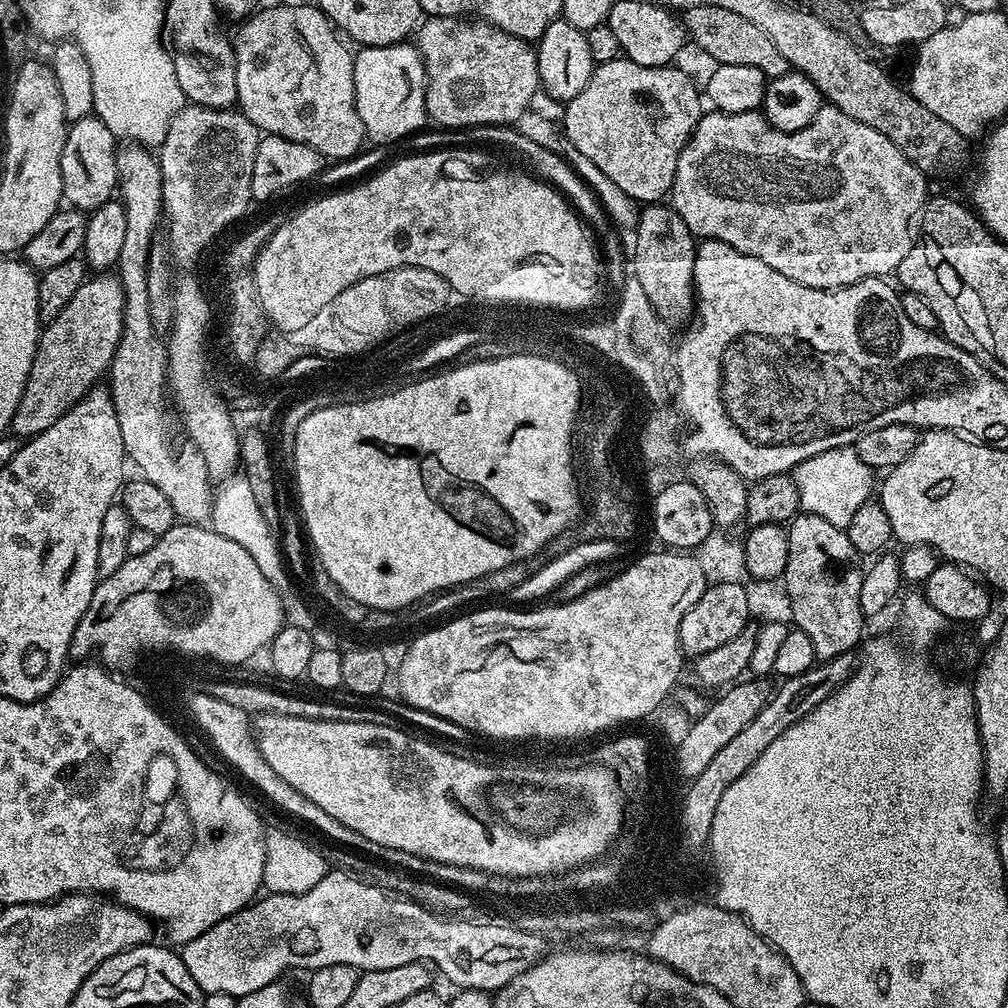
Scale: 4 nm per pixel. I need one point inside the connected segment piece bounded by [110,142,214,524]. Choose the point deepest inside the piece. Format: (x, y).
(140, 392)

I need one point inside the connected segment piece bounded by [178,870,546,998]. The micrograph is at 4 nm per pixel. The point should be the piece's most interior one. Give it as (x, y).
(345, 920)

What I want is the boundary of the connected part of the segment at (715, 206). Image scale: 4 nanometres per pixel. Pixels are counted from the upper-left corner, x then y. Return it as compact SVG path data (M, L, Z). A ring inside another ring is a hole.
M821 106L818 114L810 121L809 124L802 130L797 132L783 132L775 128L773 124L768 122L759 111L743 112L742 114L728 114L727 112L718 112L715 110L708 110L703 113L698 122L698 126L692 132L692 137L686 142L686 146L682 150L682 154L678 158L678 170L674 174L674 182L672 183L672 190L670 193L670 206L682 218L682 222L686 222L686 226L690 226L692 235L697 238L705 240L717 240L718 242L726 242L730 246L734 246L734 250L738 250L747 256L758 258L762 262L766 262L766 266L770 266L770 270L778 270L778 274L786 274L786 278L790 278L794 282L802 282L802 286L810 286L811 288L845 288L859 280L866 278L874 278L879 276L881 278L888 278L899 269L902 258L906 258L906 254L910 254L914 243L914 225L917 223L918 217L924 210L924 202L930 195L930 189L926 181L925 173L918 170L918 166L914 166L914 162L910 162L910 158L906 158L906 154L902 154L902 150L898 150L898 146L894 146L894 142L890 142L890 138L886 138L886 134L878 134L878 130L874 130L874 126L866 126L866 122L858 122L854 118L850 118L850 114L842 114L842 110L833 108L831 106Z

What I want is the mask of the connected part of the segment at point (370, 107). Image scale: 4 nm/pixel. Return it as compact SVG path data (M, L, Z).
M401 42L390 46L361 47L353 55L354 102L362 118L364 135L376 144L392 144L403 136L412 136L423 124L429 123L426 110L426 72L420 57L420 49L412 42Z

